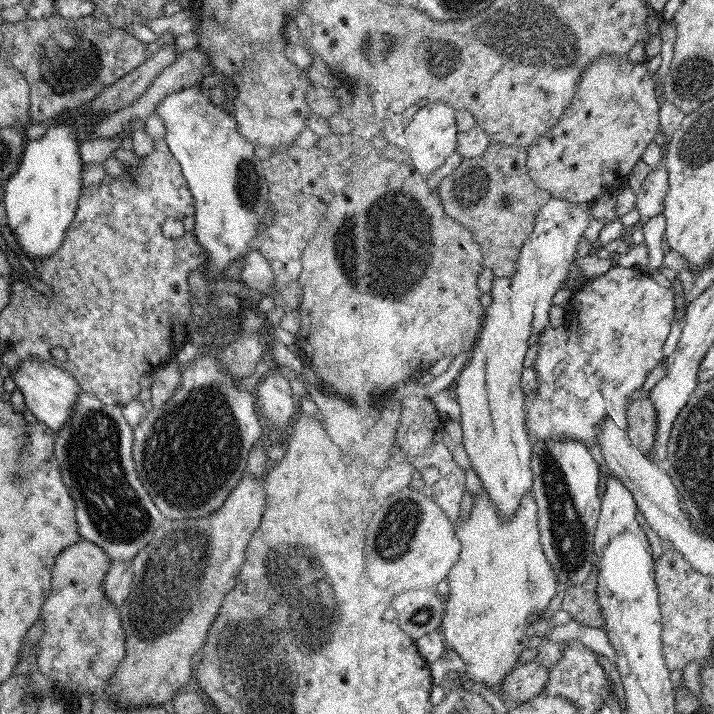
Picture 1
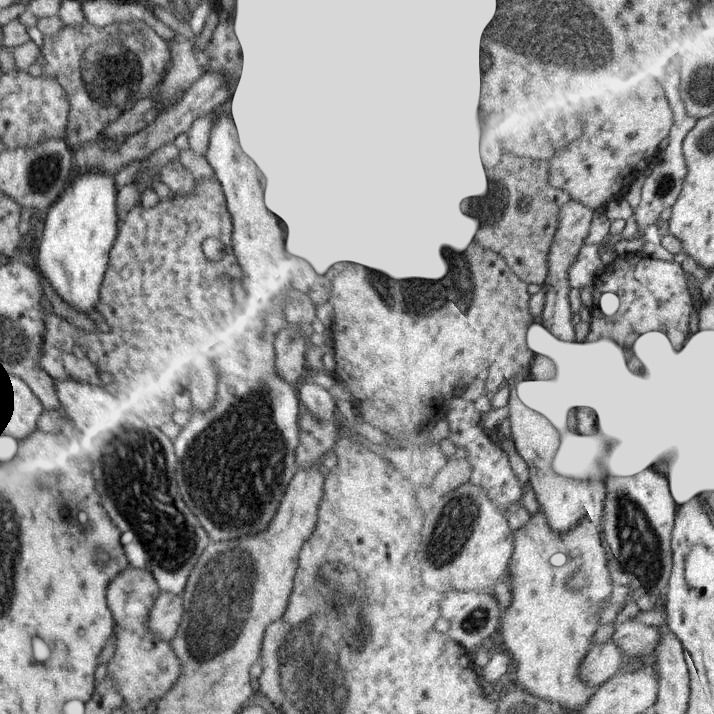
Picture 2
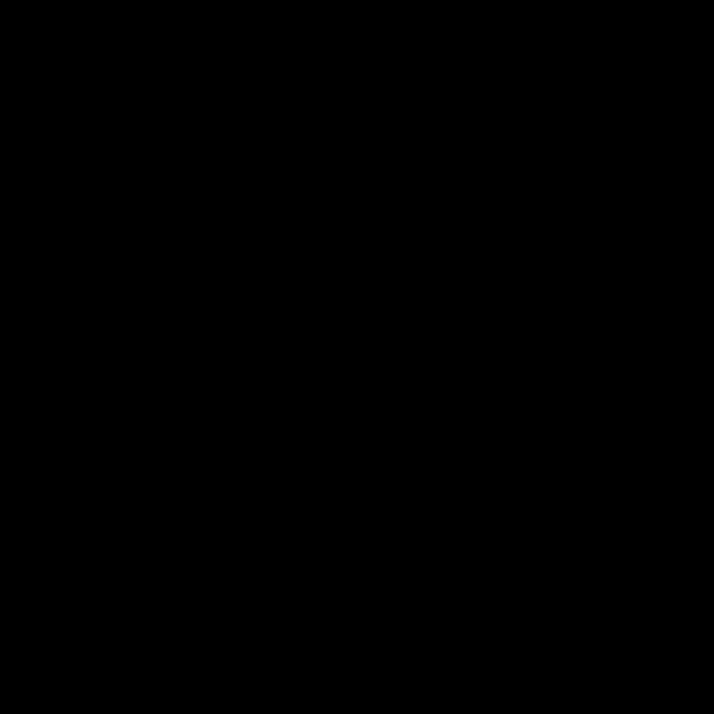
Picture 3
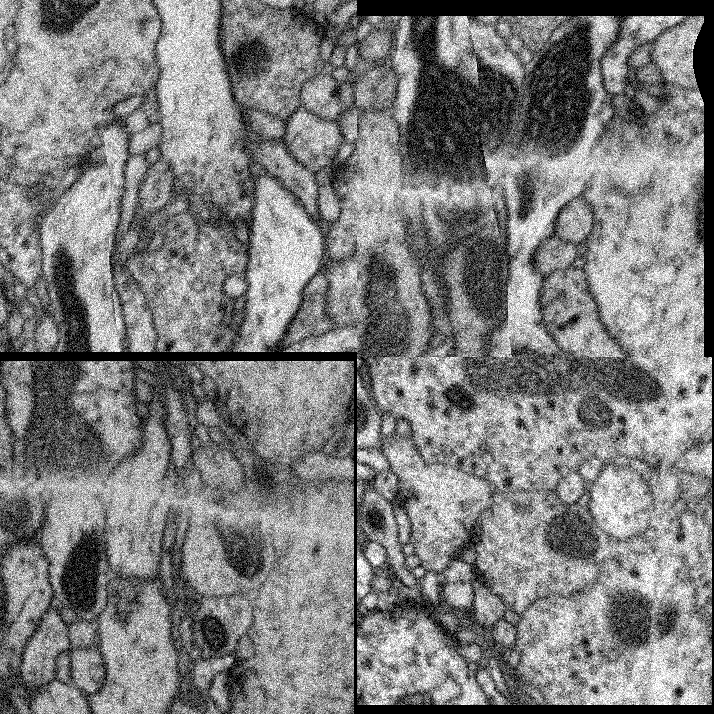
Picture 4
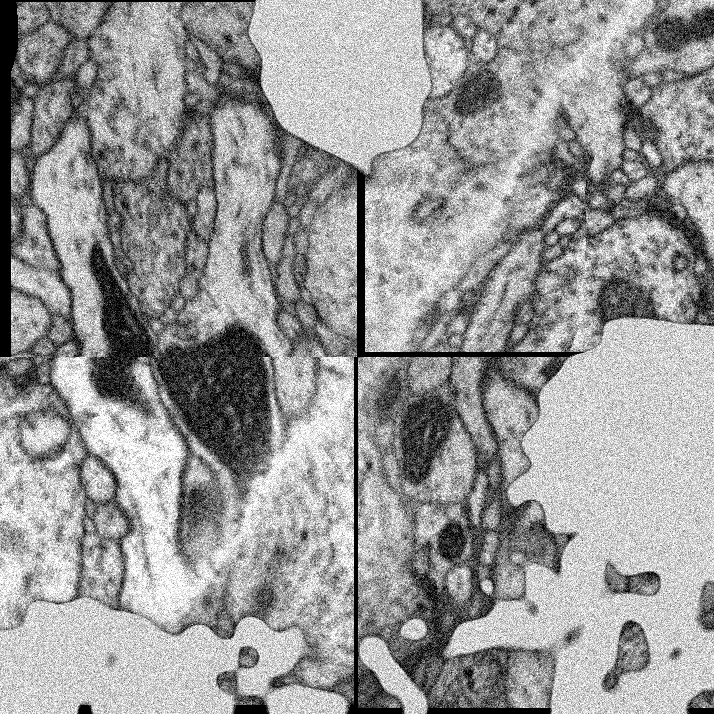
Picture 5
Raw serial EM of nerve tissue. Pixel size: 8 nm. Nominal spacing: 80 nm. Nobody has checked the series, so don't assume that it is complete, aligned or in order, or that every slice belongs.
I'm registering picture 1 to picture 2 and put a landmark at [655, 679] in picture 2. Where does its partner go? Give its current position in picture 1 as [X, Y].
[588, 696]

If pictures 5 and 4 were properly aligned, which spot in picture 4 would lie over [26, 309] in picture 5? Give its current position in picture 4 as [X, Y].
[677, 39]

